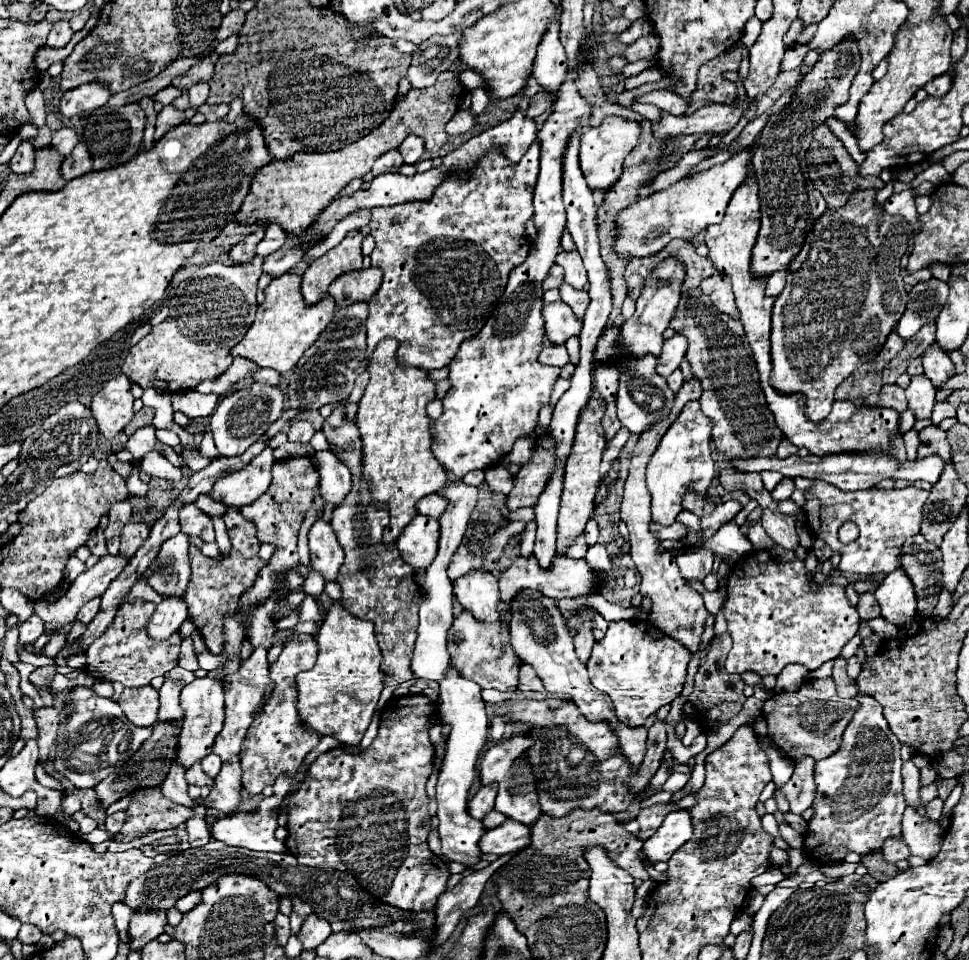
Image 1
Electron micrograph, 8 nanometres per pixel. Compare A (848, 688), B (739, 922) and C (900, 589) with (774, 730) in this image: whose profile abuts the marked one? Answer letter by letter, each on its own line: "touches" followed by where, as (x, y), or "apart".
A: touches (835, 687)
B: apart
C: apart

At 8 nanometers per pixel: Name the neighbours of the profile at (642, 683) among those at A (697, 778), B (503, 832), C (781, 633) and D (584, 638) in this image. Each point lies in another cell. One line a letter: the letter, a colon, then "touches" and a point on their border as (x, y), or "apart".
A: apart
B: apart
C: apart
D: touches (590, 652)

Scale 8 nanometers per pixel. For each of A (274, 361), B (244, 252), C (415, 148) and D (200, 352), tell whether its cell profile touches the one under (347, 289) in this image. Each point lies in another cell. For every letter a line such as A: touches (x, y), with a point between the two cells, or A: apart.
A: touches (333, 298)
B: apart
C: apart
D: apart

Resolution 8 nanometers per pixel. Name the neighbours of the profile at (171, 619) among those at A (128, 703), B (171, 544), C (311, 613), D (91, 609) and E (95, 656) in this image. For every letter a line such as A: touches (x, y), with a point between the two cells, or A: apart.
A: apart
B: touches (173, 595)
C: apart
D: apart
E: touches (149, 633)

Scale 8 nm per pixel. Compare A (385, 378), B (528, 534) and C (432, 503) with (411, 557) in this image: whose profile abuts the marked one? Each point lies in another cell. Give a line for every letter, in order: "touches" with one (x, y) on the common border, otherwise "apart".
A: touches (405, 527)
B: apart
C: touches (429, 516)

